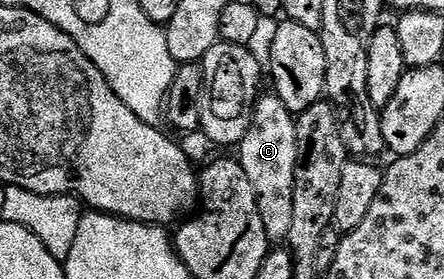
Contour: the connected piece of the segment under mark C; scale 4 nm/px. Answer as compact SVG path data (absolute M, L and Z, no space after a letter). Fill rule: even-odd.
M275 95L262 96L254 104L249 130L240 138L239 160L259 203L259 215L263 215L263 227L270 242L281 243L291 231L291 203L295 187L295 163L297 162L297 123L294 114Z

